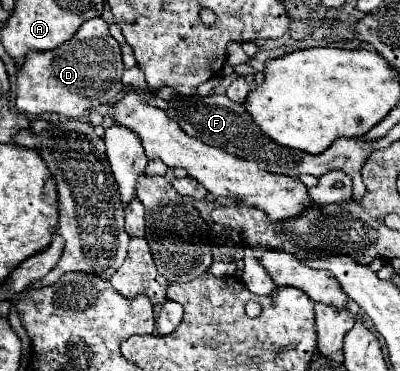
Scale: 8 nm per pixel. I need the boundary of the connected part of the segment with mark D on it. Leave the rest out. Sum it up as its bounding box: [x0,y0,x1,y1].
[16,17,124,117]

